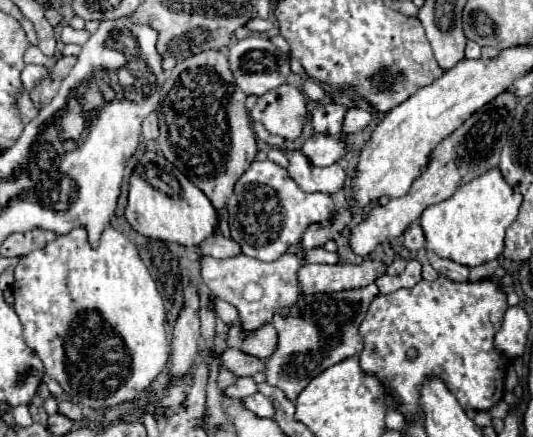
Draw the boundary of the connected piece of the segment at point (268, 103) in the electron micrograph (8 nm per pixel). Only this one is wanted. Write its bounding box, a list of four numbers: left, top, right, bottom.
[250,84,308,140]

